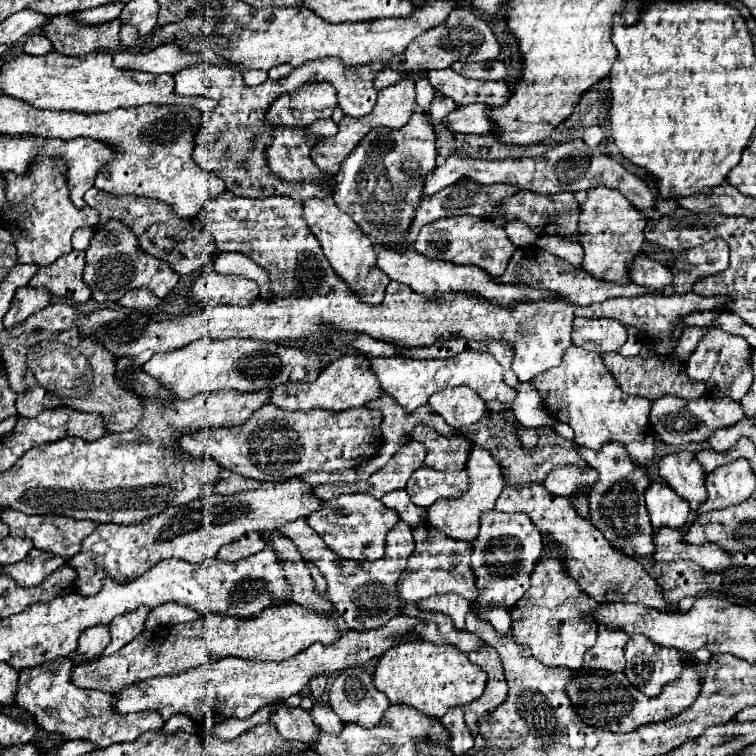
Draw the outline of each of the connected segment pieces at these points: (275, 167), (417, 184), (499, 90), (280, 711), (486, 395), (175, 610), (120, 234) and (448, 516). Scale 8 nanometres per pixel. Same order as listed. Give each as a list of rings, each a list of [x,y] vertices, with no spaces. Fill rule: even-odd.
[[[278,126],[274,130],[272,146],[268,148],[268,166],[270,172],[282,180],[314,180],[322,178],[324,188],[332,188],[330,174],[324,174],[316,168],[310,158],[312,146],[318,138],[306,140],[304,128],[286,128]]]
[[[412,114],[410,122],[400,130],[390,128],[376,128],[368,132],[362,142],[356,146],[354,154],[344,160],[340,174],[336,176],[336,188],[334,188],[334,204],[352,216],[352,220],[358,224],[358,228],[368,234],[372,244],[384,246],[384,248],[408,248],[408,242],[404,236],[410,230],[412,216],[422,200],[420,192],[424,188],[424,176],[436,168],[436,148],[434,148],[436,136],[428,122],[428,114]]]
[[[452,68],[432,70],[432,78],[428,72],[428,80],[436,90],[452,98],[458,106],[466,106],[472,102],[480,102],[486,106],[502,106],[510,98],[510,88],[506,86],[506,82],[470,80],[456,74]]]
[[[282,700],[272,704],[270,722],[278,728],[280,736],[284,736],[286,740],[312,742],[312,740],[316,740],[316,736],[320,732],[306,710],[302,710],[300,706],[298,708],[290,708]]]
[[[462,352],[460,356],[452,356],[446,360],[408,360],[402,356],[368,356],[368,360],[384,392],[388,392],[406,412],[414,412],[418,406],[424,406],[434,392],[462,384],[470,386],[484,402],[512,402],[516,398],[514,388],[506,386],[502,380],[500,364],[488,352]]]
[[[164,604],[164,606],[158,606],[154,608],[150,614],[148,614],[148,620],[146,620],[146,630],[148,628],[158,628],[158,626],[166,626],[166,624],[180,624],[180,622],[190,622],[190,620],[196,620],[200,618],[200,614],[196,614],[192,608],[188,606],[180,606],[180,604]]]
[[[108,220],[102,228],[96,228],[92,242],[84,254],[84,282],[92,288],[92,300],[96,302],[116,302],[126,290],[142,286],[150,288],[158,298],[168,298],[180,278],[176,272],[172,272],[172,268],[168,268],[168,264],[144,252],[136,242],[136,236],[132,236],[132,232],[128,232],[126,224],[120,224],[120,220]]]
[[[476,446],[470,452],[466,472],[468,472],[468,478],[470,478],[468,492],[464,492],[464,496],[452,498],[452,500],[436,500],[436,504],[432,504],[432,508],[428,508],[428,522],[436,530],[440,530],[440,532],[444,532],[444,534],[448,534],[456,540],[474,542],[476,536],[478,536],[480,514],[494,508],[494,502],[504,488],[504,480],[502,480],[502,474],[500,474],[500,466],[490,456],[490,452],[484,450],[484,448],[476,448]]]

